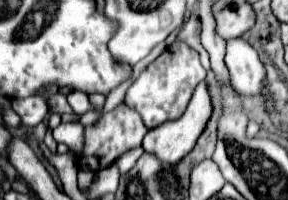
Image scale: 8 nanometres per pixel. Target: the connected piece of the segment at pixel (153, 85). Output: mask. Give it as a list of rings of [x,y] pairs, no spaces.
[[[176,40],[172,46],[168,46],[142,74],[140,78],[130,86],[126,92],[124,102],[128,106],[134,106],[134,110],[140,112],[142,120],[146,120],[148,128],[160,126],[162,122],[170,118],[180,118],[186,110],[186,104],[192,98],[194,88],[206,78],[206,70],[200,64],[200,56],[194,48],[190,48],[186,42]]]

